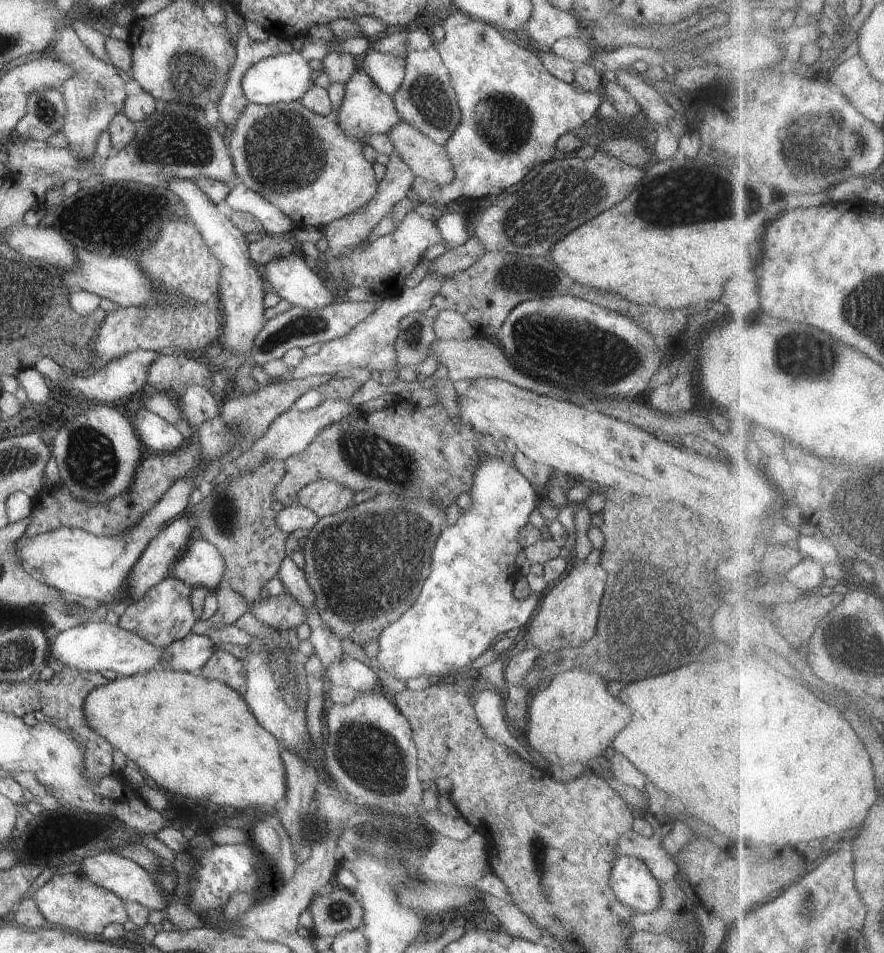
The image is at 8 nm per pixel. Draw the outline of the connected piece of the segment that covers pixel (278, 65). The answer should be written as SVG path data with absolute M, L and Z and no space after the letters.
M293 50L289 54L281 53L267 57L252 65L242 78L242 92L249 103L258 105L299 101L302 95L312 87L311 76L312 69L308 61L304 60L301 52Z

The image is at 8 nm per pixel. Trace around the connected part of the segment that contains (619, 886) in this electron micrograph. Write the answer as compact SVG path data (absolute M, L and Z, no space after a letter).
M619 856L612 866L608 884L616 894L616 900L633 913L651 913L660 909L662 894L658 878L641 860Z

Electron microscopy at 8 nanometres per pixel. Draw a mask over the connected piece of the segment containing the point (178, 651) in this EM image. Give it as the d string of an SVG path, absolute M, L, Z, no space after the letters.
M190 633L182 640L174 641L164 649L164 669L198 674L211 658L215 646L206 635Z

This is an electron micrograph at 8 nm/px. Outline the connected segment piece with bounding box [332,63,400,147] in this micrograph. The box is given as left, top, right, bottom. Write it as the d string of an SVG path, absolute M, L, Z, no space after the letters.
M368 63L354 72L352 78L348 80L345 86L344 100L342 100L332 117L348 136L360 140L360 144L363 147L367 144L366 139L368 136L372 136L372 134L387 134L400 121L392 97L382 92L372 82Z

